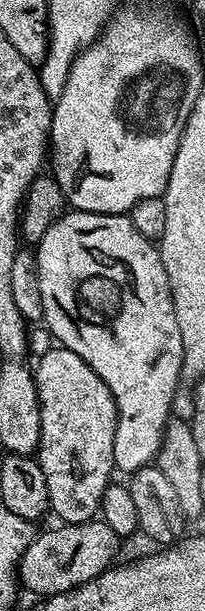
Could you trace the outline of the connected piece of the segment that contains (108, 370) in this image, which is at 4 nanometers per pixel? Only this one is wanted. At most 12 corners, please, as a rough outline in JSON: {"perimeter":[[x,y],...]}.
{"perimeter":[[70,209],[44,327],[108,385],[115,468],[153,464],[184,345],[161,250]]}

